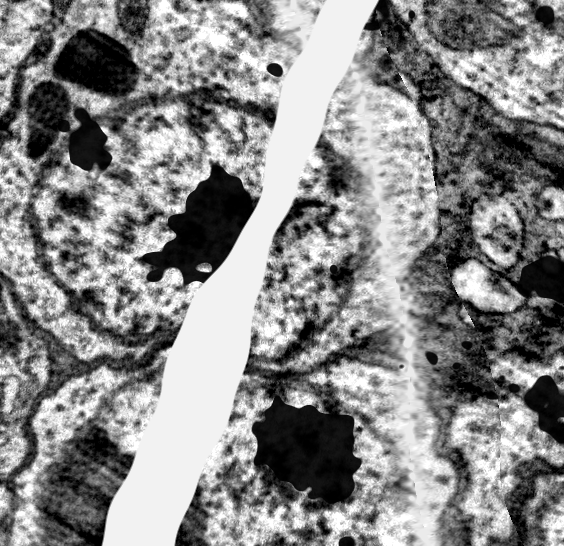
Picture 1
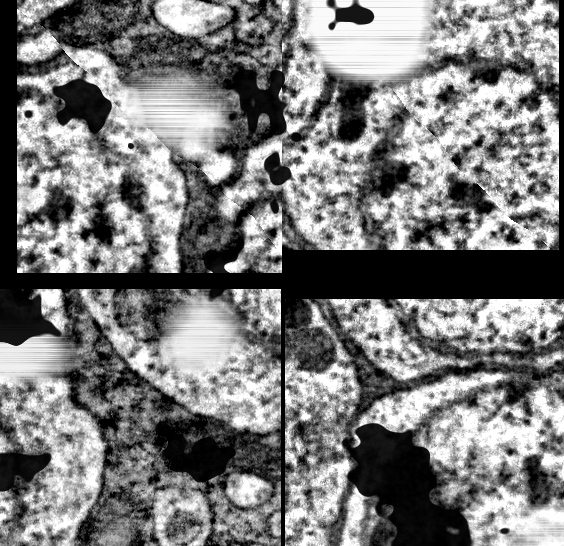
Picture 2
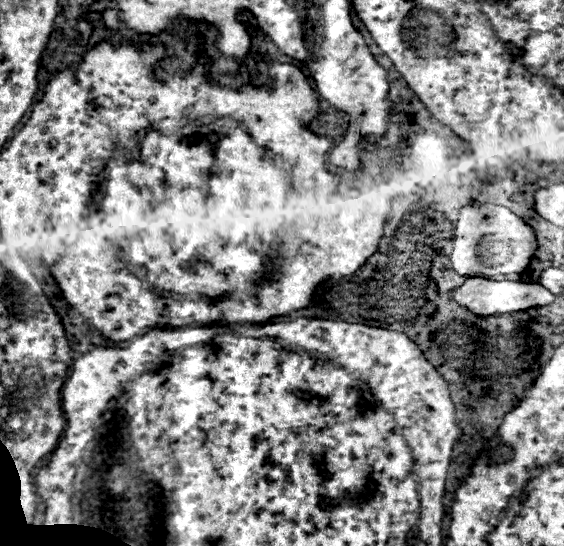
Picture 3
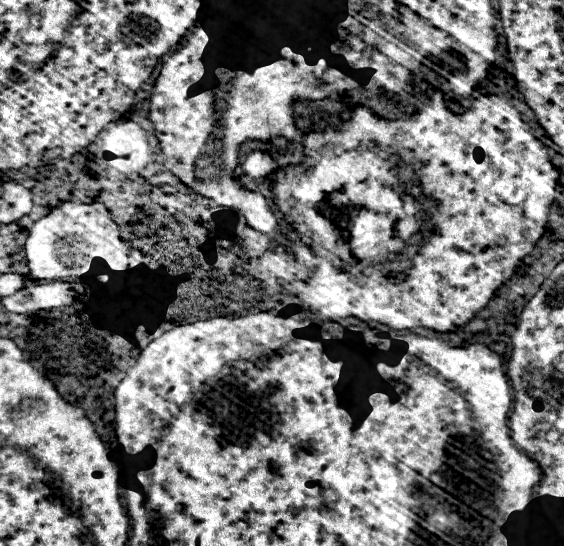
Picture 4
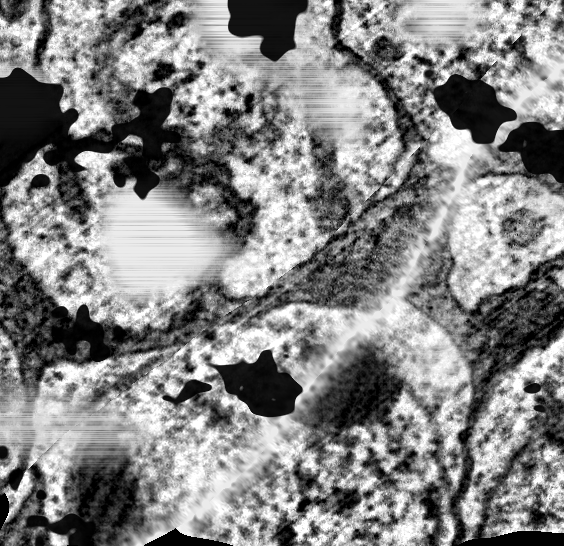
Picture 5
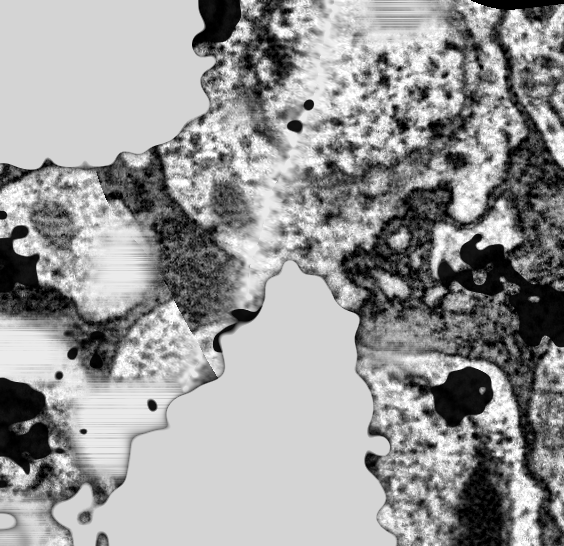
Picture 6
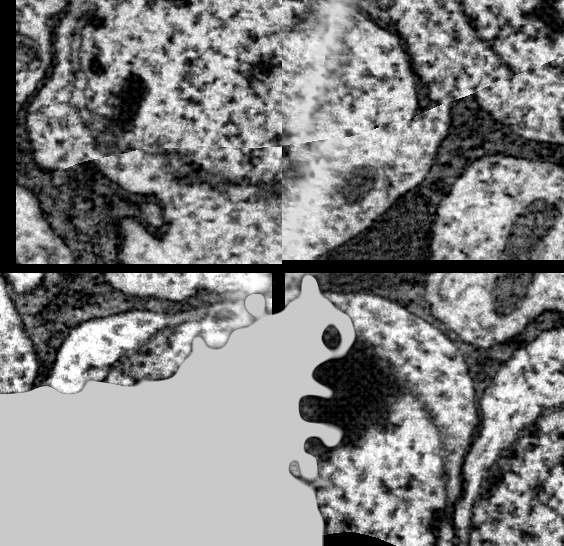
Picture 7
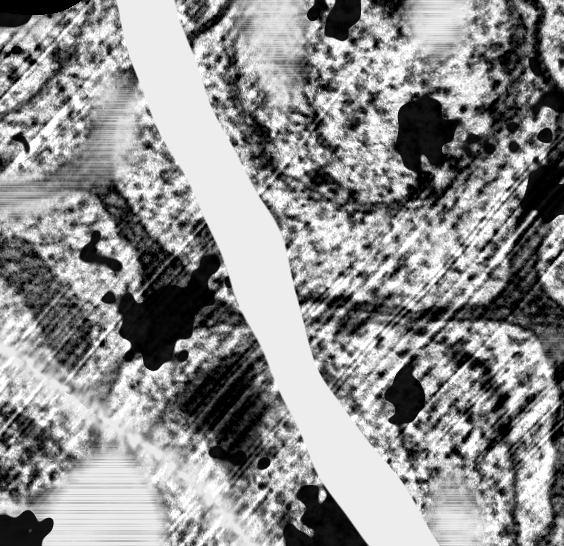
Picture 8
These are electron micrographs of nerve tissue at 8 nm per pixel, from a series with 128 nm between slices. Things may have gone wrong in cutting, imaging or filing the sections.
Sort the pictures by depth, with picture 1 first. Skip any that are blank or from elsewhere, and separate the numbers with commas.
1, 2, 3, 4, 5, 6, 7, 8

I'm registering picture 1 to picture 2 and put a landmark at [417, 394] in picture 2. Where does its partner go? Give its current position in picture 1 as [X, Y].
[100, 369]

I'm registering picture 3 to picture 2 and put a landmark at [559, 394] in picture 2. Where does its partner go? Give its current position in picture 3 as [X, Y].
[271, 354]

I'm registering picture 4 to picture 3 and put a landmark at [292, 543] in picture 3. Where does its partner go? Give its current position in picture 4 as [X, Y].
[280, 545]

